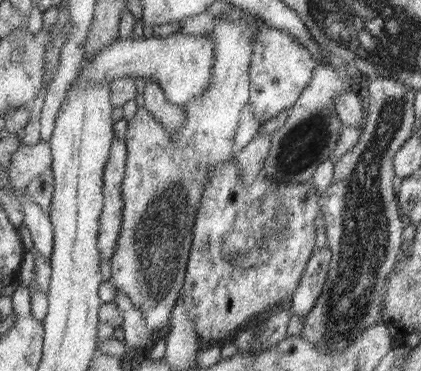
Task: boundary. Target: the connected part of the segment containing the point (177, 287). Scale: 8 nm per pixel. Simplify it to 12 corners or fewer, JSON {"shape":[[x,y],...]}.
{"shape":[[215,23],[175,134],[127,122],[110,282],[171,326],[212,168],[238,151],[256,36]]}

